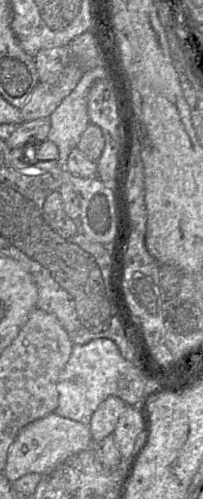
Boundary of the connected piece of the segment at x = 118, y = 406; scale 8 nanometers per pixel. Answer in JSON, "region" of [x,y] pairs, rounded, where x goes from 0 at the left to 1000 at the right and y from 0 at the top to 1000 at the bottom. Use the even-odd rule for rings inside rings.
{"region":[[[581,794],[527,796],[483,814],[448,836],[438,858],[458,886],[507,882],[557,870],[586,836],[631,812]]]}

